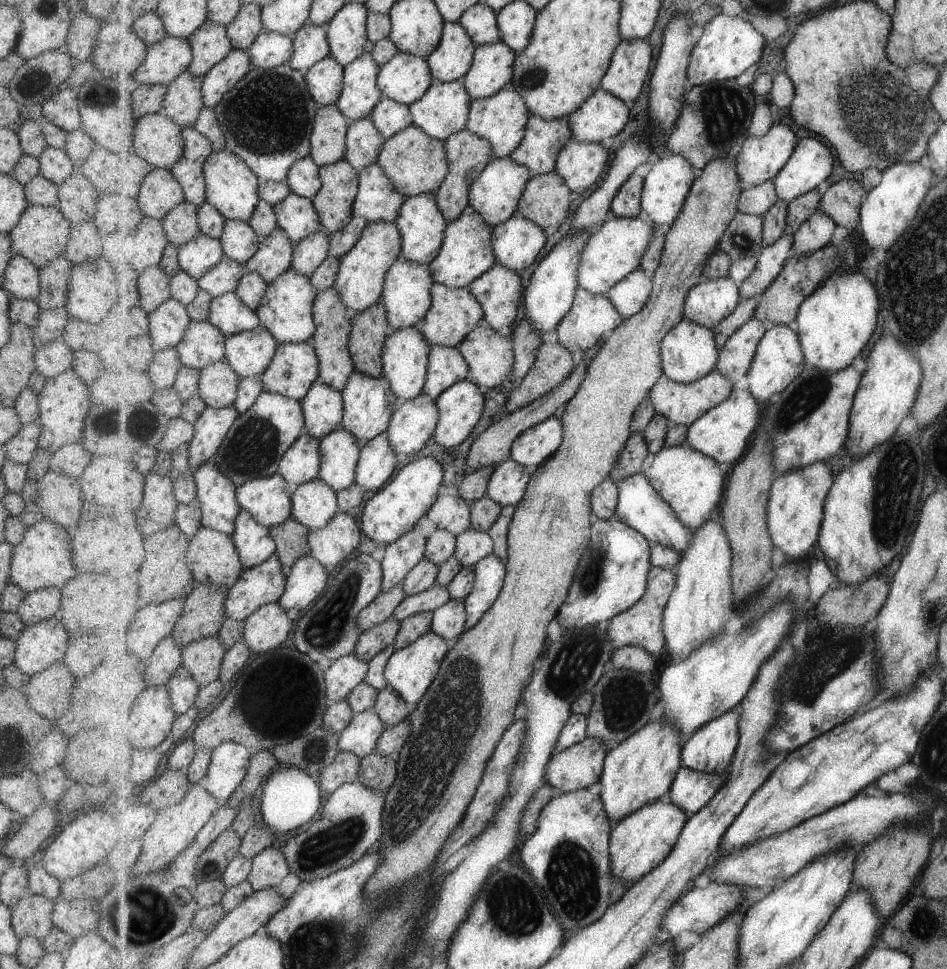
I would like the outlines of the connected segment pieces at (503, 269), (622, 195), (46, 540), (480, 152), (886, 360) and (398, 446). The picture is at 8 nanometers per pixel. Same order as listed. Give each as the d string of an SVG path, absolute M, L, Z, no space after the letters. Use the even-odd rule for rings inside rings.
M497 262L468 287L483 305L486 321L503 336L511 337L526 290L519 273Z
M631 175L619 189L612 202L612 211L616 217L632 219L641 214L644 181L641 176Z
M45 518L25 529L21 540L13 547L9 565L9 582L18 586L25 594L47 587L63 586L73 578L73 568L68 532Z
M463 129L445 142L450 171L436 196L438 205L449 221L458 219L463 213L471 209L470 190L476 178L485 170L485 167L494 159L492 144L482 136L476 135L469 129Z
M880 338L866 361L866 370L850 414L850 431L846 442L851 460L855 461L867 457L877 446L885 444L897 434L905 416L912 414L923 382L923 368L919 360L895 338Z
M427 393L406 400L395 408L388 428L391 446L397 454L413 456L427 448L440 421L436 400Z

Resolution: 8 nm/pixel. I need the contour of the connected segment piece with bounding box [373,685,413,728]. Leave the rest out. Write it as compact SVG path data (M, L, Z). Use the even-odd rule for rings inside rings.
M391 686L378 694L378 702L373 710L384 720L387 728L407 721L413 707Z

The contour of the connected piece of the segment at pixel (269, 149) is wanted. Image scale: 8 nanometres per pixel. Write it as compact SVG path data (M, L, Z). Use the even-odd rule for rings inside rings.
M289 63L272 69L253 69L237 86L227 93L226 99L215 109L226 138L226 149L234 152L261 181L283 182L290 168L299 159L308 157L311 150L311 135L314 120L322 106L315 102L306 83L304 72L294 69Z

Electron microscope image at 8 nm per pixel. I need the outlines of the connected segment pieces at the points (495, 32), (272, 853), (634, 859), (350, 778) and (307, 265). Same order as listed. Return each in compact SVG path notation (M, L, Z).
M479 2L463 14L460 23L477 46L498 43L502 32L498 25L498 13L491 5Z
M269 847L254 858L248 881L255 891L274 889L291 873L286 856L281 851Z
M657 801L620 820L610 836L614 875L627 885L627 888L631 888L655 870L675 848L690 817L691 815L679 805Z
M340 751L333 764L320 772L319 783L326 798L345 783L354 783L361 774L361 761L356 754L349 751Z
M319 231L296 243L294 249L294 264L291 269L311 276L330 255L330 233Z

